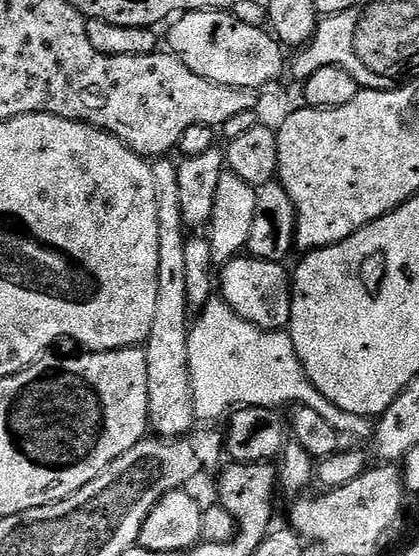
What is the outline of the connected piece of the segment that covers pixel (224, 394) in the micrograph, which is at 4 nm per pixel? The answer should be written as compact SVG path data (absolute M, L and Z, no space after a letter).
M212 297L194 320L189 337L189 369L195 394L195 413L200 420L219 418L222 420L228 413L240 407L283 409L283 406L286 408L288 405L300 403L309 409L317 409L317 413L321 413L321 417L325 417L325 421L329 421L329 425L333 425L333 429L341 437L352 435L355 439L370 440L374 436L377 426L374 418L357 413L345 413L337 409L337 405L330 403L312 385L299 364L295 346L286 330L262 331L257 325L242 319L222 297Z

